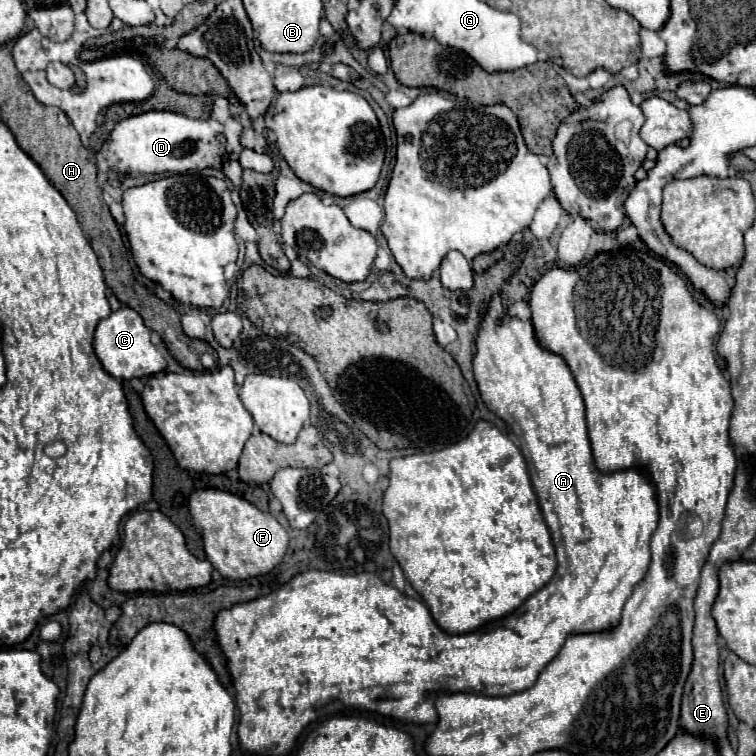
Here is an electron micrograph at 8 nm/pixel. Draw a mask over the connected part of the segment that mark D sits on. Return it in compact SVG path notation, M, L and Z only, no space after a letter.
M148 111L140 115L126 117L116 123L112 133L102 145L102 155L108 159L110 169L116 173L184 173L184 171L200 171L200 169L222 169L226 159L226 137L224 125L214 119L190 119L172 111Z

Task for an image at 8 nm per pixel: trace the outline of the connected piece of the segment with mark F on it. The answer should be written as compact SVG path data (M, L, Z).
M198 489L188 498L188 507L194 519L196 531L204 539L206 559L212 567L226 579L248 579L270 573L284 557L289 545L288 520L281 514L278 517L264 512L248 503L242 497L236 497L220 489Z

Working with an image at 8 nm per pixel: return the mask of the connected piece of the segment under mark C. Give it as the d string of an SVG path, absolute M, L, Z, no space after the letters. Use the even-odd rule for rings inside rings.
M120 307L118 311L110 313L110 317L98 323L94 335L94 351L102 367L116 379L150 377L166 369L166 359L150 341L150 329L144 325L142 317L130 307Z

